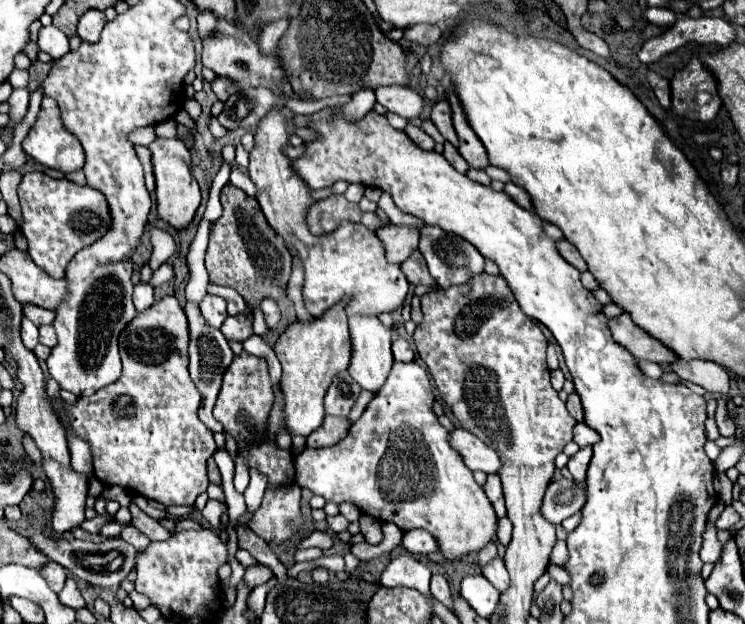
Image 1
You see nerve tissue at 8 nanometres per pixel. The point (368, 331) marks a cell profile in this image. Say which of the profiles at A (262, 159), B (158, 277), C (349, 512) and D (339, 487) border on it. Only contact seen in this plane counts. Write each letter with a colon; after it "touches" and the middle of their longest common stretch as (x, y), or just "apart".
A: touches (363, 314)
B: apart
C: apart
D: touches (386, 377)

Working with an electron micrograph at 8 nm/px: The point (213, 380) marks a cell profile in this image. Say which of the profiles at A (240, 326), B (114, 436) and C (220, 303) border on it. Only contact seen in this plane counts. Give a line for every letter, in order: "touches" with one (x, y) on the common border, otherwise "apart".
A: touches (223, 334)
B: touches (190, 376)
C: touches (206, 319)

